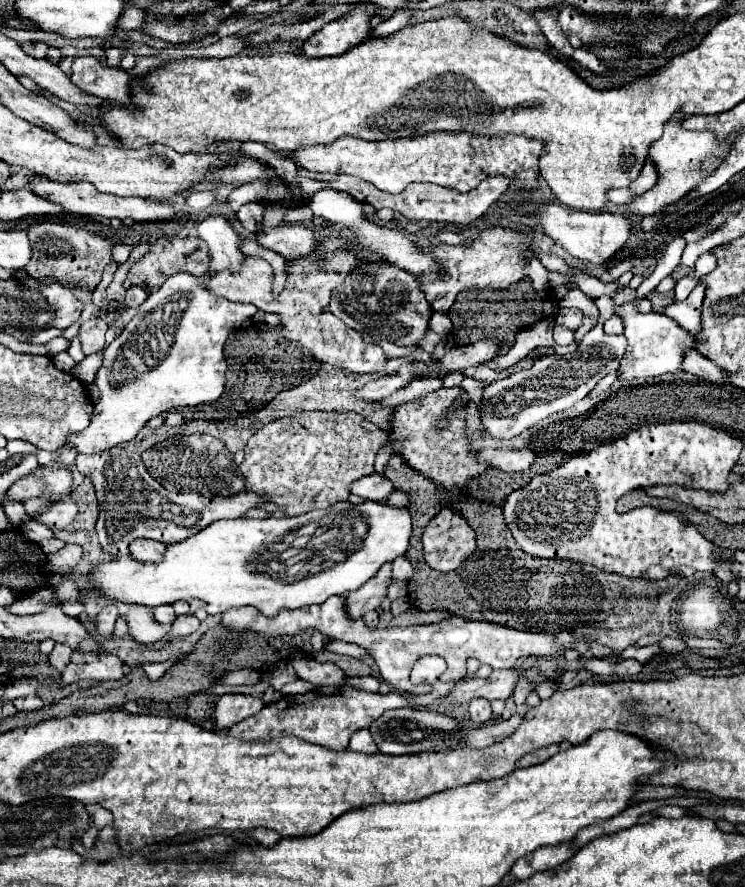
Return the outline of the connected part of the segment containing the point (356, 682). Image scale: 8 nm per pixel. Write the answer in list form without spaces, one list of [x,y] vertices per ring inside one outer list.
[[[372,675],[368,676],[356,676],[356,677],[348,677],[346,679],[346,685],[348,680],[348,686],[352,686],[358,689],[362,689],[369,692],[378,692],[380,682],[377,678]]]

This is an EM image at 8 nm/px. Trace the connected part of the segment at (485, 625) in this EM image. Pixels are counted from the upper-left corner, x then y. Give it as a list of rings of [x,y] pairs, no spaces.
[[[332,596],[322,604],[312,604],[304,606],[300,610],[280,610],[280,614],[272,618],[264,618],[256,608],[252,606],[242,606],[236,610],[228,610],[222,614],[222,624],[232,628],[234,632],[242,630],[254,630],[266,636],[292,636],[296,632],[302,632],[306,628],[316,628],[324,636],[344,640],[344,642],[354,642],[376,660],[380,668],[380,676],[394,686],[400,692],[410,692],[410,694],[430,694],[432,686],[414,686],[410,684],[410,670],[414,662],[426,654],[436,654],[442,656],[448,664],[448,670],[444,672],[442,682],[458,682],[466,676],[466,660],[476,658],[482,664],[492,666],[494,670],[500,668],[514,668],[514,664],[524,658],[524,656],[536,656],[536,658],[546,658],[554,654],[564,654],[568,646],[558,644],[552,636],[546,634],[532,634],[532,632],[520,632],[514,628],[506,628],[500,624],[492,622],[476,622],[468,620],[462,616],[450,616],[442,622],[436,624],[426,624],[426,626],[408,626],[408,630],[372,630],[366,626],[364,618],[350,620],[344,614],[344,598],[342,596]]]

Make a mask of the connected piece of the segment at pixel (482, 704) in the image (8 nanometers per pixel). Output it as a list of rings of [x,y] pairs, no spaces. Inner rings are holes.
[[[476,698],[470,702],[470,718],[476,726],[482,726],[492,718],[492,708],[486,698]]]

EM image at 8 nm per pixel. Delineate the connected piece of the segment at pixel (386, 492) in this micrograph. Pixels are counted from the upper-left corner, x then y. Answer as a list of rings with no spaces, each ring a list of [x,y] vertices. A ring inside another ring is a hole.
[[[372,474],[372,476],[364,476],[364,478],[356,480],[356,482],[352,482],[350,492],[362,496],[364,500],[382,502],[382,500],[386,500],[394,490],[392,490],[392,482],[388,482],[386,476],[382,476],[382,474]]]

